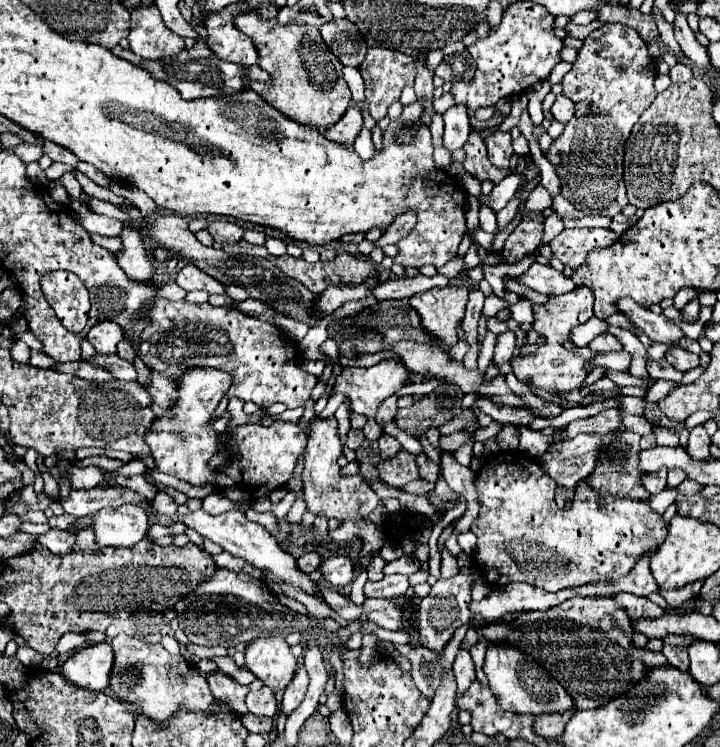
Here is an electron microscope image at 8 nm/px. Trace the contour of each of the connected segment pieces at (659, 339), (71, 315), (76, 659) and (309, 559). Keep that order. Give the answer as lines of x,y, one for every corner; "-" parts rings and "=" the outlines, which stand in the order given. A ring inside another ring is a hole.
622,301
620,309
624,309
626,317
636,323
652,341
656,343
680,343
686,335
682,329
668,317
664,315
654,315
650,309
640,309
634,301
=
50,271
42,277
42,291
56,317
68,331
80,333
88,321
88,289
70,271
=
98,643
70,655
62,665
62,675
88,691
104,691
108,687
108,673
112,669
110,643
=
316,551
306,553
306,555
302,555
302,557
298,559
298,565
300,565
300,569
304,569
304,573
316,571
316,569
320,567
320,563
322,563
322,557
320,557

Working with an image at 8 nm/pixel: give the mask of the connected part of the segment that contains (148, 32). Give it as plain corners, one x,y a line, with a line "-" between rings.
156,5
132,9
132,29
128,41
136,55
152,61
172,57
184,49
184,39
164,25

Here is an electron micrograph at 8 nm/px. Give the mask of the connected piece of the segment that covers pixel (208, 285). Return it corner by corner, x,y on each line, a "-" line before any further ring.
186,265
182,267
182,271
176,275
176,283
186,289
186,291
194,291
194,289
204,289
208,293
216,293
216,295
226,295
226,285
218,283
216,279
208,277
206,273
202,273
198,267
194,265

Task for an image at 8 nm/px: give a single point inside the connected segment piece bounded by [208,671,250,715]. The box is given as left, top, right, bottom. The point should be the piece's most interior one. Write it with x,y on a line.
224,688

